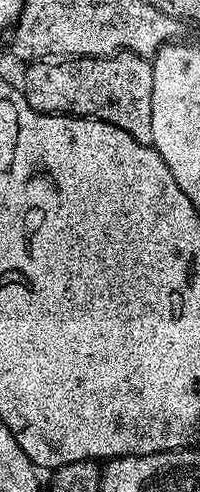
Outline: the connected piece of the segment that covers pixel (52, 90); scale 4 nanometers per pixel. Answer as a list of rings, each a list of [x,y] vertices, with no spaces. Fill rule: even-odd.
[[[119,52],[117,54],[108,54],[105,58],[68,58],[65,60],[43,60],[40,62],[29,63],[25,67],[26,75],[20,81],[20,89],[23,96],[28,100],[28,104],[36,112],[41,114],[68,114],[76,118],[95,118],[104,120],[108,124],[116,124],[116,128],[124,128],[132,140],[136,140],[145,146],[152,143],[152,80],[154,79],[154,68],[149,57],[140,54],[131,54],[129,52]]]

